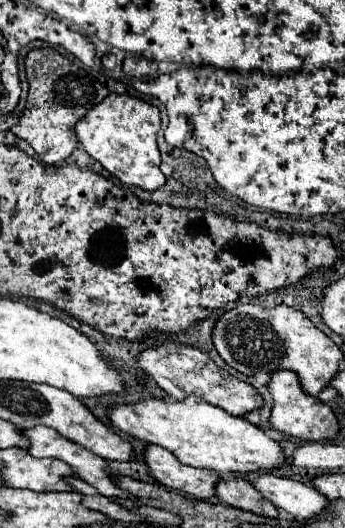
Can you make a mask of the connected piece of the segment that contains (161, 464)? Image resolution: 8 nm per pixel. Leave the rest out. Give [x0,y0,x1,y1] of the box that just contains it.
[144,444,220,500]

